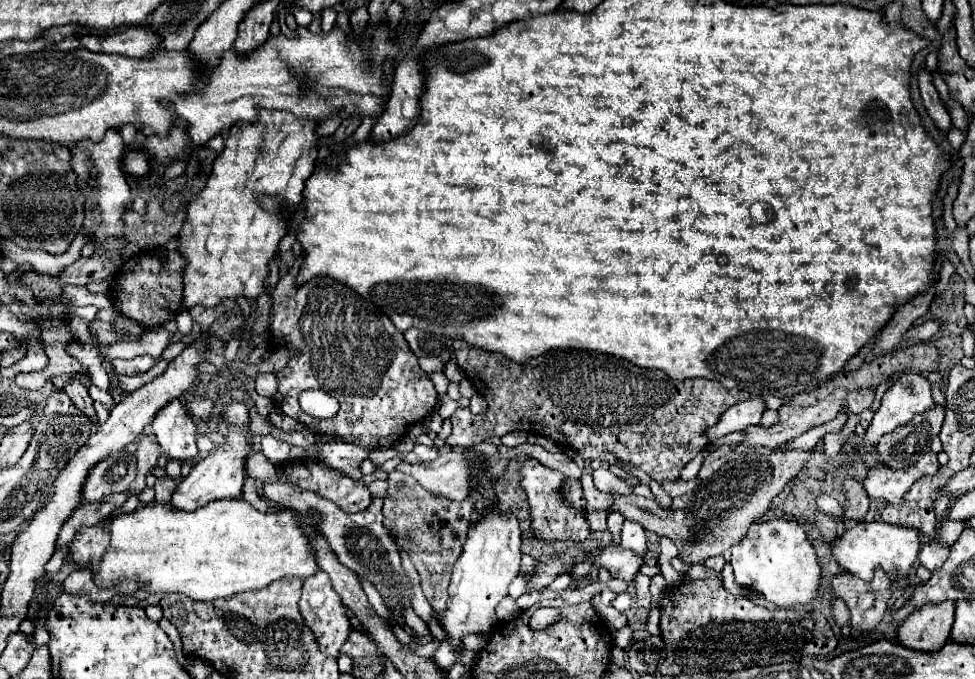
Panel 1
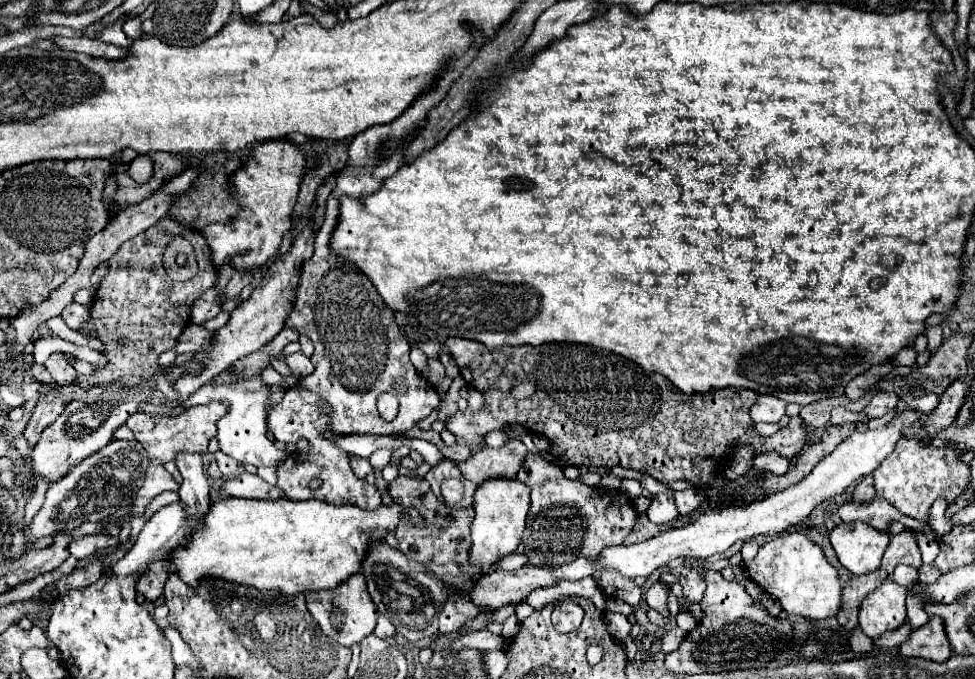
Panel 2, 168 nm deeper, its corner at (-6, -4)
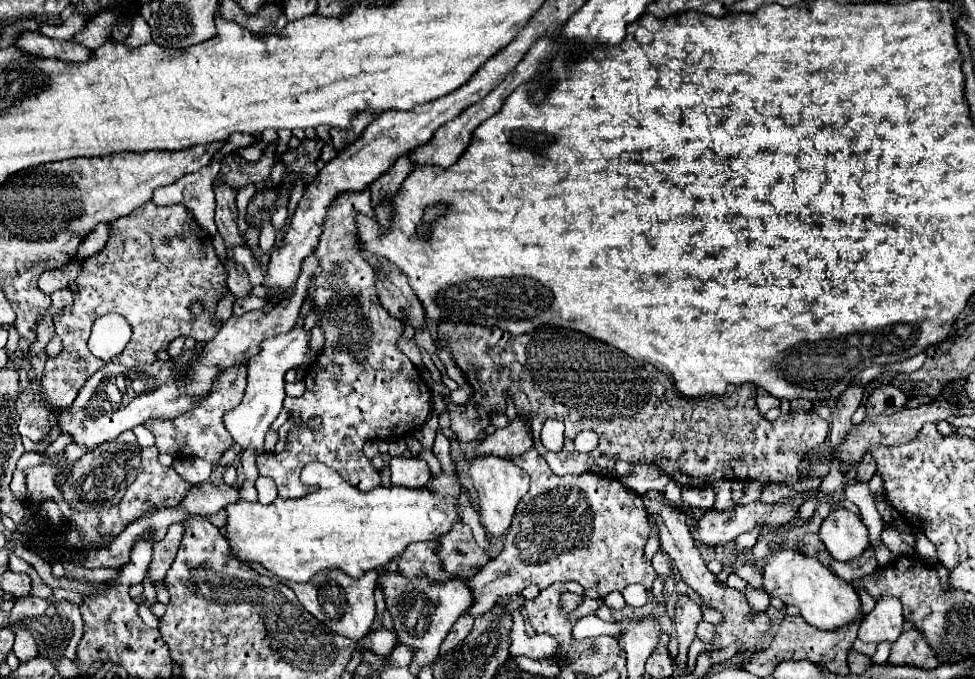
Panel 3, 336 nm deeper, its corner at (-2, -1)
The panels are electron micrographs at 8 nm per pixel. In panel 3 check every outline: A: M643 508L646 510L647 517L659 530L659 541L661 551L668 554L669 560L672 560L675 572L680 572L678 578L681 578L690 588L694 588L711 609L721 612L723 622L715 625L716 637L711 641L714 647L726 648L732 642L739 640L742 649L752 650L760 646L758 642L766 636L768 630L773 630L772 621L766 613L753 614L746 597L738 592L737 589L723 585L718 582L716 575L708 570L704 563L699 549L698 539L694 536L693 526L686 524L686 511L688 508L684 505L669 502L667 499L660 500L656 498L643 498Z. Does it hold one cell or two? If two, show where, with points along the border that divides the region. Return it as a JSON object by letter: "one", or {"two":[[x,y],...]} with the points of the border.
{"A":"one"}

